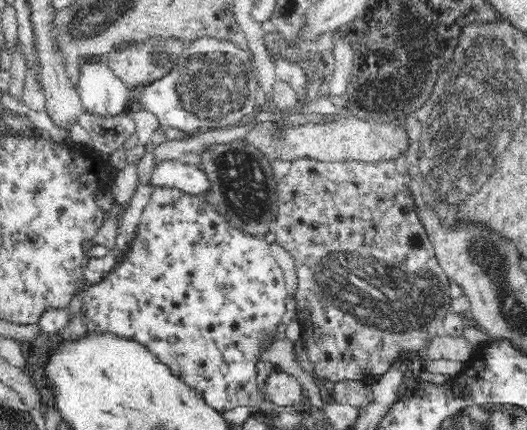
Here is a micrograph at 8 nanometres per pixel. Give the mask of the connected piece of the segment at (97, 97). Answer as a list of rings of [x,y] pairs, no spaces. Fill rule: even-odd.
[[[91,61],[83,66],[82,76],[78,82],[78,96],[86,113],[102,117],[114,117],[131,112],[131,95],[123,81],[105,63]]]

